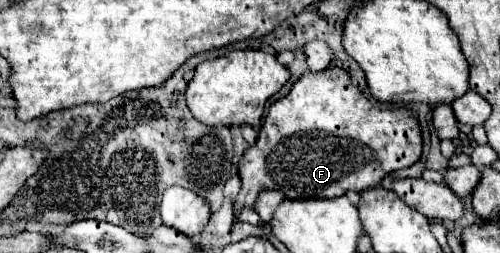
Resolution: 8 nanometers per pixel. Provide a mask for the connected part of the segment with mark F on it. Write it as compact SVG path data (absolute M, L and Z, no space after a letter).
M338 67L324 69L320 73L302 75L290 93L278 99L260 129L256 145L248 147L238 163L242 177L242 189L234 199L236 207L252 207L262 189L278 189L288 199L332 199L346 191L366 191L402 167L414 165L422 155L422 135L418 121L408 109L380 109L374 107L364 93L352 83L348 73Z

